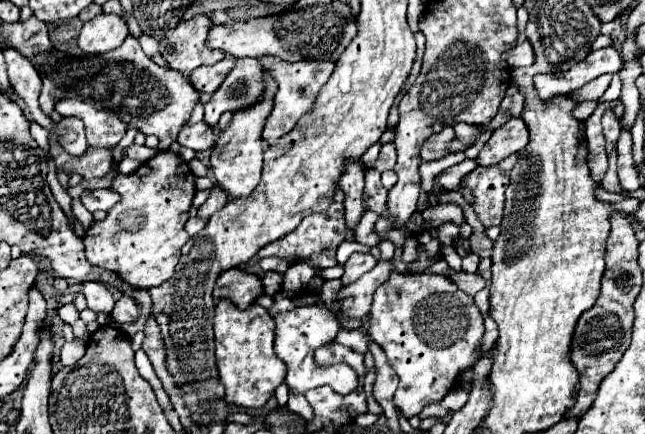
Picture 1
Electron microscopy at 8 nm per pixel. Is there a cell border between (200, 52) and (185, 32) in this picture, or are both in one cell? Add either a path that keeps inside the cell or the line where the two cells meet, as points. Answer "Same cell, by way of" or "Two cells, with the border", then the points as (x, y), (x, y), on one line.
Same cell, by way of (199, 44)

